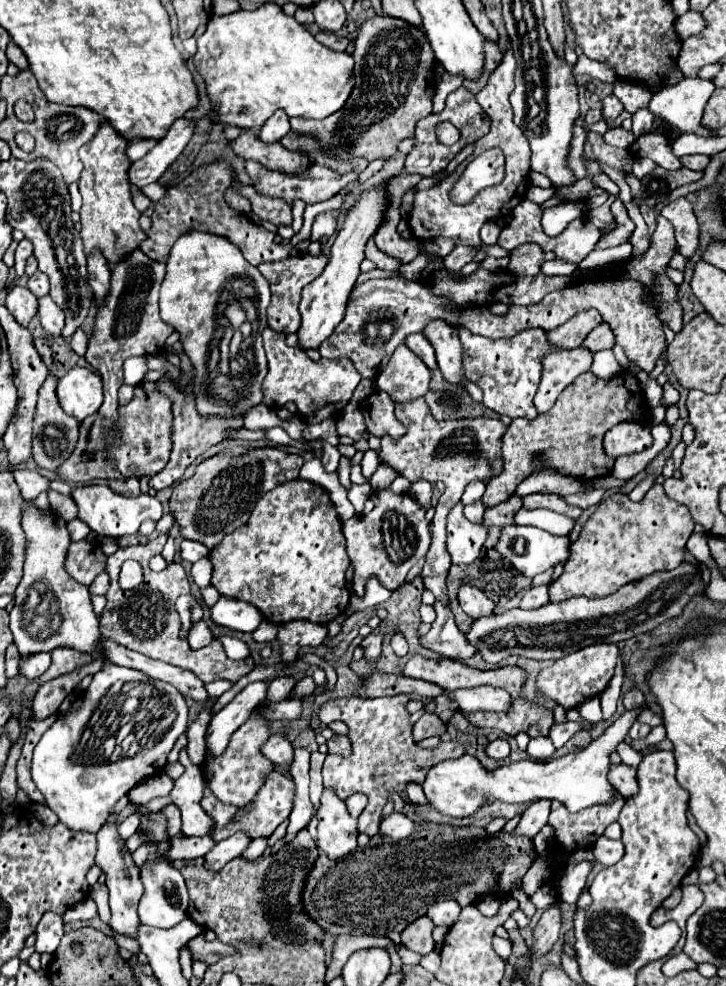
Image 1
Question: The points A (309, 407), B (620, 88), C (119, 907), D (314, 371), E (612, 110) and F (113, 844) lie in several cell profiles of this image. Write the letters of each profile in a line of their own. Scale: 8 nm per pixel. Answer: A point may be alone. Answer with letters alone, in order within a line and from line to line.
A D
B
C F
E

